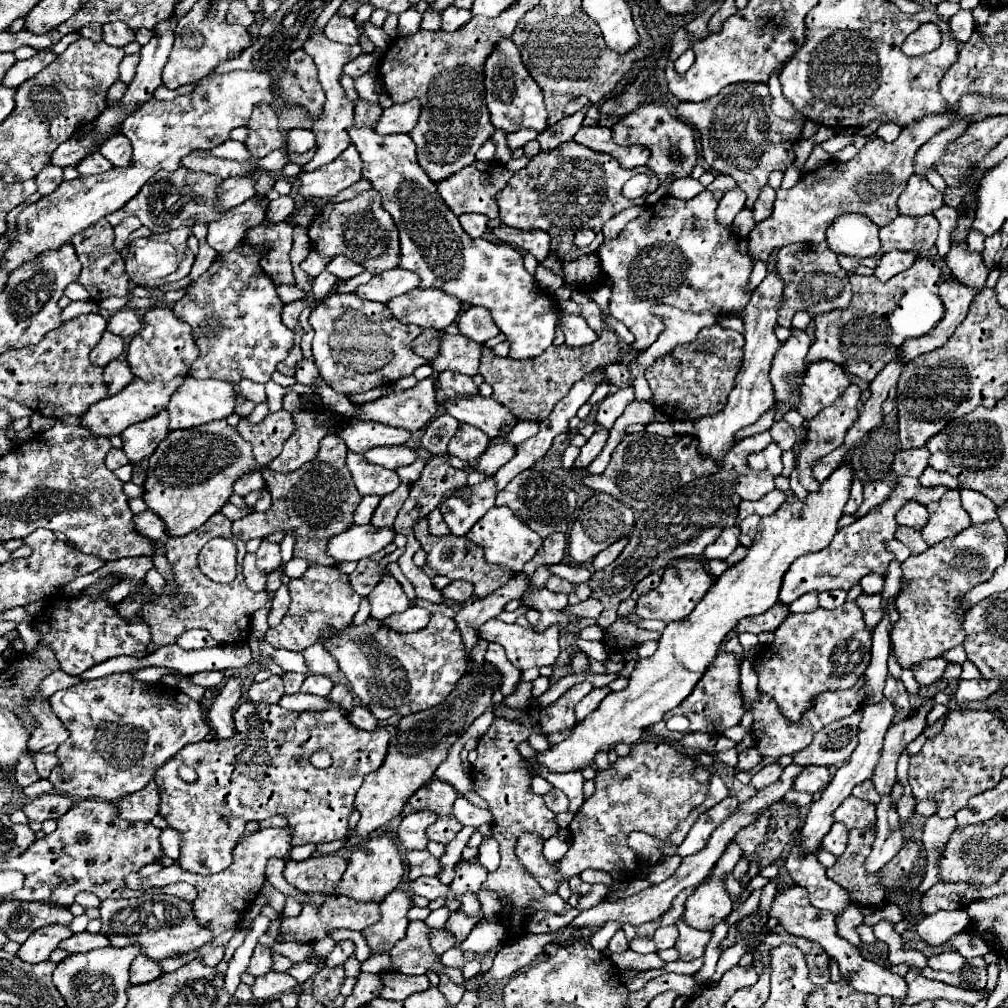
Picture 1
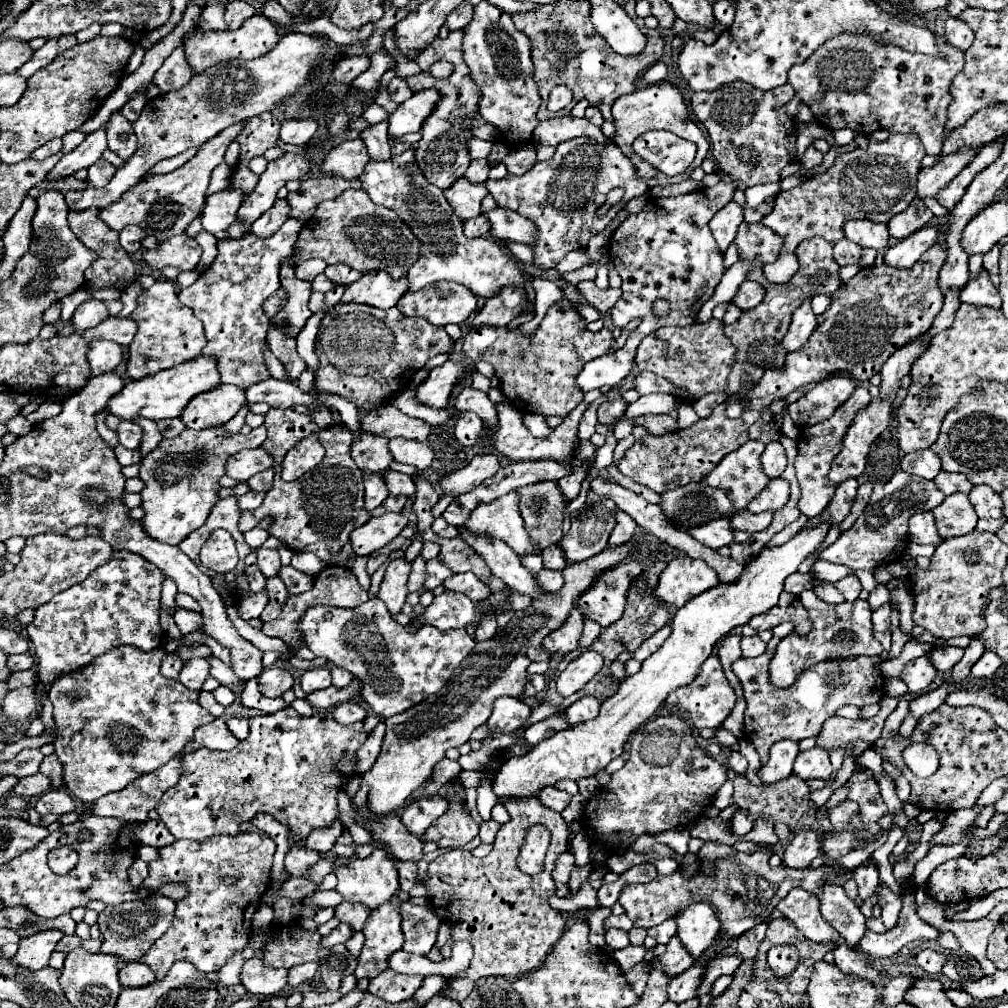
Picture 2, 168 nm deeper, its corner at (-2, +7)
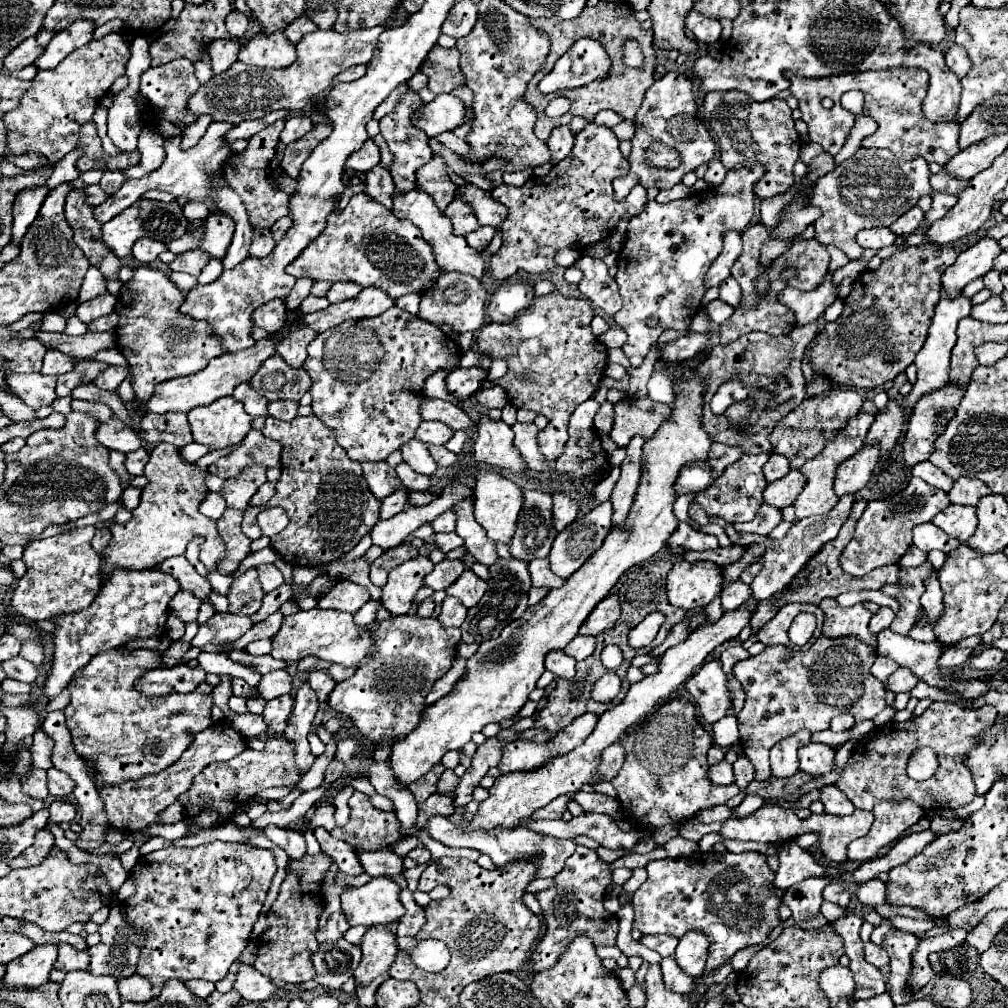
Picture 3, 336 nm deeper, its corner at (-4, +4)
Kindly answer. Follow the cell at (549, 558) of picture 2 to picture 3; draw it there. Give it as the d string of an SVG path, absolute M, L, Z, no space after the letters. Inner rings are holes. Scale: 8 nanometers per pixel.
M539 558L539 560L529 562L529 572L531 572L531 580L533 580L535 588L553 590L553 588L559 588L565 582L565 580L561 580L559 576L555 576L551 572L547 558Z

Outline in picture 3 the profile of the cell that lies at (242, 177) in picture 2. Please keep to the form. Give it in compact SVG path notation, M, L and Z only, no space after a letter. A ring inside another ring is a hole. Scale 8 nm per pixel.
M277 120L269 124L265 130L251 136L249 146L241 154L231 154L223 164L225 180L241 196L253 228L271 228L271 224L275 224L279 218L289 214L289 195L275 188L273 184L269 184L269 164L275 156L275 146L279 142L283 124L285 120Z

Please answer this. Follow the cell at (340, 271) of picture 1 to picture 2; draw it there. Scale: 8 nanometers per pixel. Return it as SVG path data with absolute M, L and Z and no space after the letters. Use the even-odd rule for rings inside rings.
M327 265L325 275L335 283L335 285L351 285L357 281L363 273L357 273L355 269L349 269L345 265Z

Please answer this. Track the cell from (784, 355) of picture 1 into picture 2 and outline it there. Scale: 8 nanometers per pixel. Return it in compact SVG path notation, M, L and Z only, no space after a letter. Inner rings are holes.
M805 301L795 313L793 313L793 321L791 327L783 339L783 347L787 353L793 353L797 349L801 349L801 345L805 345L805 341L809 341L813 329L817 327L817 317L811 311L811 301Z

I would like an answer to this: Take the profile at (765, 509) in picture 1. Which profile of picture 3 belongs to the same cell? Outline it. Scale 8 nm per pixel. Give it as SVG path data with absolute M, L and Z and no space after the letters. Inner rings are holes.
M791 470L787 476L783 476L777 482L767 484L763 492L763 502L775 506L775 508L785 508L795 502L795 498L801 494L805 488L805 476L799 470Z

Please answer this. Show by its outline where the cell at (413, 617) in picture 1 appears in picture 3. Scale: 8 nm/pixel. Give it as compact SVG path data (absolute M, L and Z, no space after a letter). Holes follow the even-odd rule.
M447 596L443 606L441 606L441 614L437 620L441 622L441 626L447 626L447 628L449 626L461 626L465 620L465 614L467 614L467 608L459 600Z

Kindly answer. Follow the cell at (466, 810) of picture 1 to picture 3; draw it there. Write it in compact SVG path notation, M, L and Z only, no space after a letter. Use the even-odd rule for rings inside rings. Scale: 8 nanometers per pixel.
M583 812L581 816L575 816L571 822L565 820L525 820L527 828L533 832L541 832L555 838L575 838L575 836L587 836L597 840L601 846L609 850L631 850L641 834L639 832L623 832L617 828L615 820L607 814L595 814L595 812Z

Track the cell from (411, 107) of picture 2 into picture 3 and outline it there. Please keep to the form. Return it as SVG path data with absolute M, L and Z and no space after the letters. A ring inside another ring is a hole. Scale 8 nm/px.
M439 94L433 102L421 108L421 114L423 116L415 120L415 126L421 128L429 138L447 130L455 130L467 122L465 104L451 94Z

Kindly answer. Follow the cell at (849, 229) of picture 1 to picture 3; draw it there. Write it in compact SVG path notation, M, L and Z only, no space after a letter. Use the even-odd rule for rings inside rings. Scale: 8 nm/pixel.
M871 228L871 230L861 230L857 234L857 242L861 248L873 248L879 250L883 246L891 246L895 242L895 234L889 228Z

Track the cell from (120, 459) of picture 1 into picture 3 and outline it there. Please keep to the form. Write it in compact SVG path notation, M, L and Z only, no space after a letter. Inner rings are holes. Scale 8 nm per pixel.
M137 448L135 452L127 454L125 466L127 466L127 470L129 470L133 476L143 476L143 468L145 468L147 460L149 460L147 450L145 450L145 448Z

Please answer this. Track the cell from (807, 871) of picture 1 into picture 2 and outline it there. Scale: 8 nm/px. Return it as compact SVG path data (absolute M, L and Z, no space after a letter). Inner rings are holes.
M835 883L823 885L819 901L823 917L843 935L849 947L855 947L865 933L865 917L859 905L855 905L855 901L847 897L845 889Z

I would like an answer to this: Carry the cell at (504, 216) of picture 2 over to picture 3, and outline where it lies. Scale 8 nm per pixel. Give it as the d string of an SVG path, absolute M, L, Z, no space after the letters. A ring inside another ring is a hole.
M475 184L459 186L455 192L459 198L463 198L475 212L481 226L493 226L499 228L499 224L507 218L507 208L491 198L489 192L477 188Z

